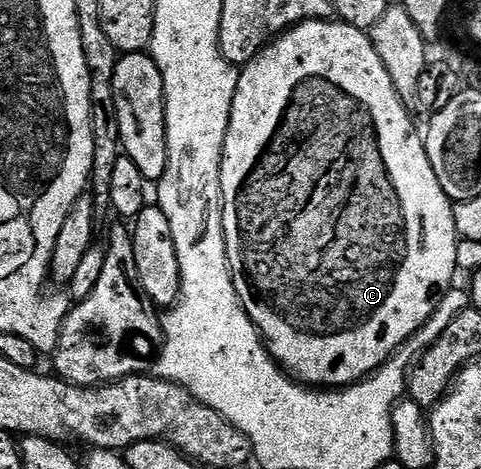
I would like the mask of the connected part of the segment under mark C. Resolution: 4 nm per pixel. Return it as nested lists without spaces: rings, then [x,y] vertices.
[[[311,21],[291,27],[289,31],[279,35],[277,39],[263,47],[262,52],[254,60],[241,68],[238,76],[238,88],[232,101],[232,113],[226,134],[226,144],[222,146],[222,204],[224,205],[222,224],[226,238],[226,256],[232,273],[234,288],[240,297],[242,308],[245,309],[250,320],[256,325],[258,334],[262,336],[263,343],[270,351],[270,356],[290,378],[297,379],[303,385],[309,385],[315,389],[341,389],[350,386],[352,383],[360,383],[363,379],[373,375],[398,348],[404,346],[425,325],[428,317],[432,317],[438,300],[451,290],[453,283],[450,282],[453,281],[454,275],[459,274],[456,265],[456,249],[460,242],[460,236],[458,234],[456,207],[455,204],[450,202],[450,198],[444,193],[444,189],[440,189],[440,181],[436,181],[432,161],[428,161],[423,136],[420,134],[419,128],[418,131],[414,128],[414,123],[410,120],[410,115],[406,111],[409,111],[407,104],[403,103],[401,97],[396,93],[396,85],[392,85],[392,77],[388,77],[388,69],[384,69],[384,61],[380,61],[380,57],[376,57],[376,49],[372,45],[369,34],[341,21]]]

